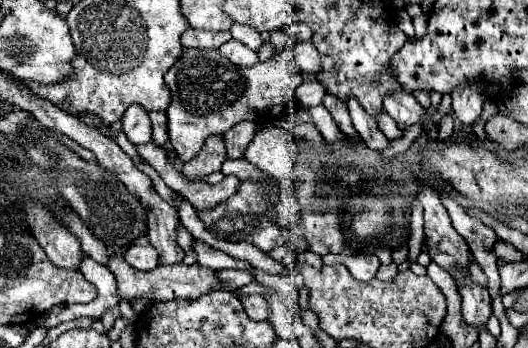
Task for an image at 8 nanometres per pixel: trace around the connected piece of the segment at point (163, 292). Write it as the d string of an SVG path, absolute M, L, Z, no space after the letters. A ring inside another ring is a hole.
M110 256L108 262L108 270L116 276L118 282L118 294L124 300L132 300L132 298L148 298L152 302L156 300L174 300L174 298L186 298L186 300L196 300L202 294L214 292L214 290L228 290L232 294L236 294L238 290L234 288L226 288L226 284L220 282L220 278L216 276L214 270L200 266L200 264L172 264L172 266L156 266L150 272L138 272L132 266L128 266L128 262L124 258L118 256Z

